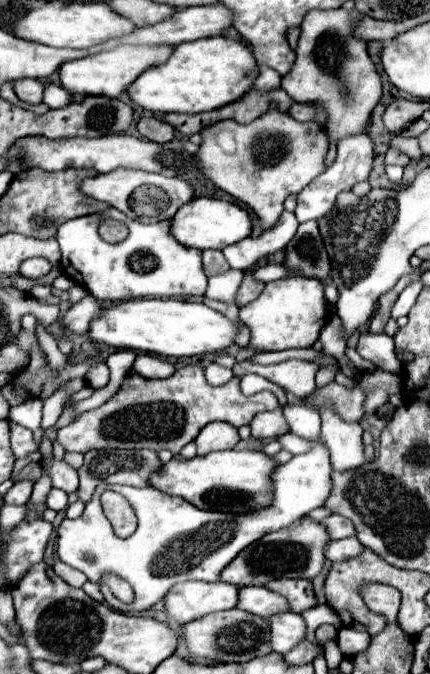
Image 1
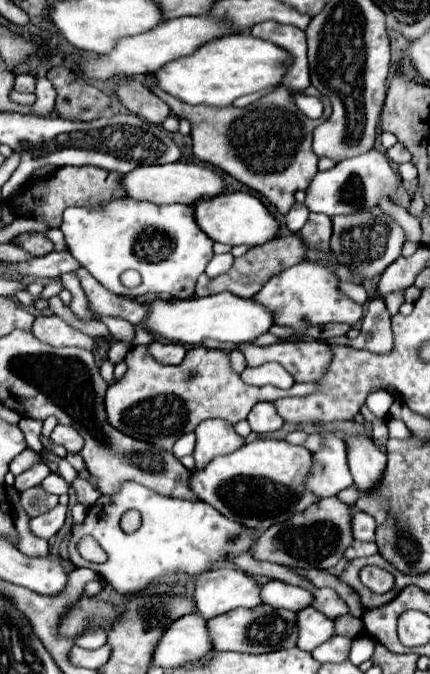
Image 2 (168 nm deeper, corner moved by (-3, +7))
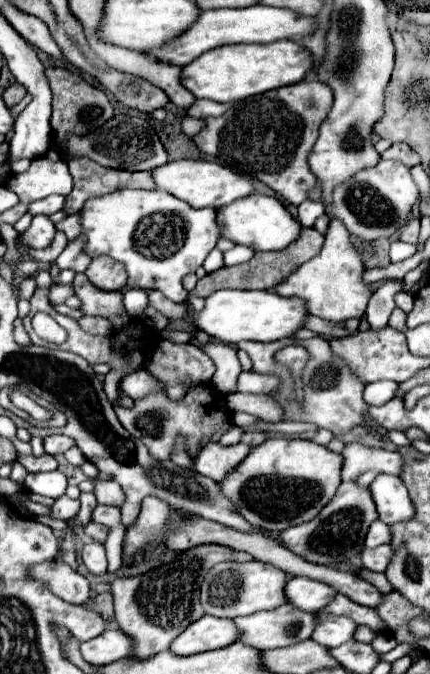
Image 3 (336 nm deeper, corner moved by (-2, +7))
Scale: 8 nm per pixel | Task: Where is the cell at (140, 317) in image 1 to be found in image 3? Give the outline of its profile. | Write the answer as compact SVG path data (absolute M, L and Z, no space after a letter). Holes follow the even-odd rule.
M220 289L206 297L202 311L190 311L190 321L196 329L208 333L210 337L236 345L242 339L250 341L276 341L290 337L302 327L306 319L306 309L302 301L278 297L274 291L226 291Z

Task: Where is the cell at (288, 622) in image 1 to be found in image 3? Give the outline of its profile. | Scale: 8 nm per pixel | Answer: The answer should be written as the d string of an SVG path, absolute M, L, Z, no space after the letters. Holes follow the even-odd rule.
M324 611L316 613L316 617L318 617L318 623L310 637L312 641L316 641L324 647L336 647L336 645L342 645L344 641L352 639L356 623L350 621L348 617L336 617L336 615L330 615Z

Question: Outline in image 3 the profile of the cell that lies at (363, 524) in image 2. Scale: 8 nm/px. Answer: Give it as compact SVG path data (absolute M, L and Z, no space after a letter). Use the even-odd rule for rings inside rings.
M376 519L376 521L368 527L364 545L366 545L366 547L378 547L378 545L388 543L388 541L390 541L390 529L388 529L388 525Z

